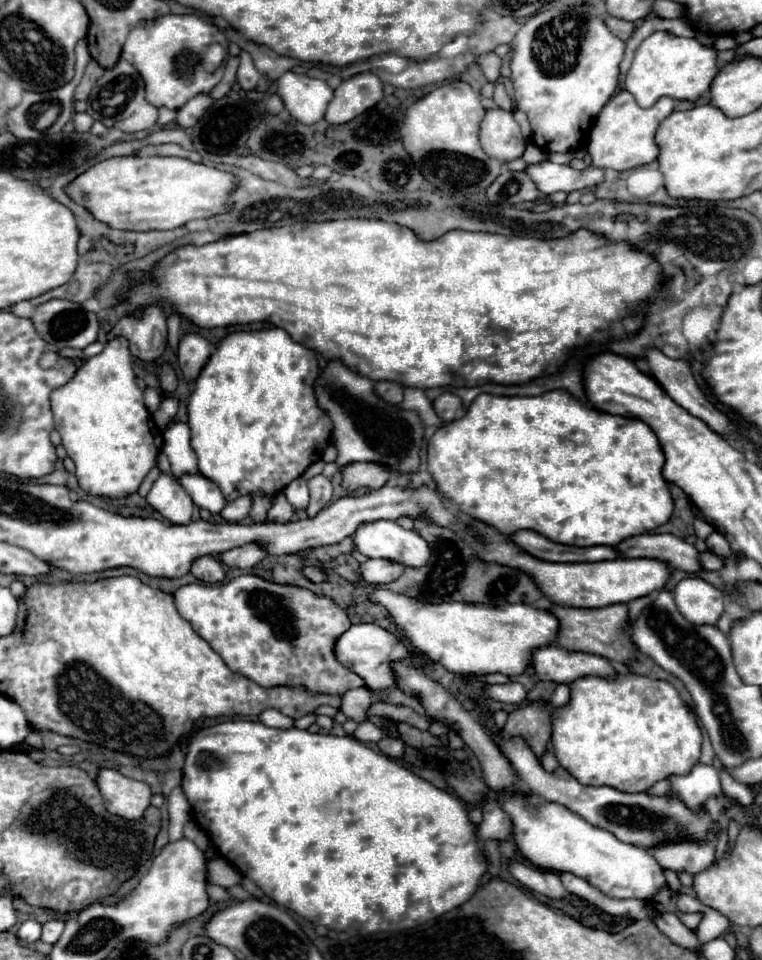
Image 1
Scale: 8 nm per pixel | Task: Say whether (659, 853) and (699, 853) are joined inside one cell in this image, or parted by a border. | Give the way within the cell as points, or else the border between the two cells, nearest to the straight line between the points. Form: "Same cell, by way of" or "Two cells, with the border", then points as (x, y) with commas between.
Same cell, by way of (694, 851)

